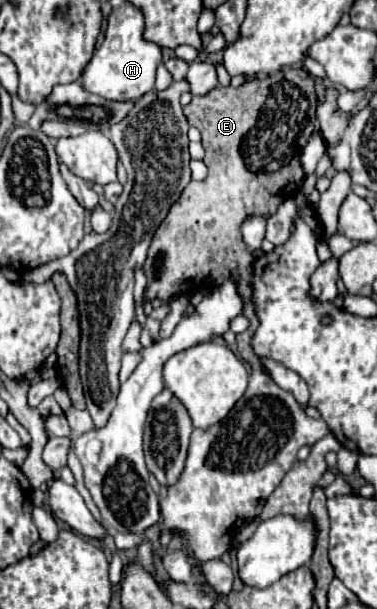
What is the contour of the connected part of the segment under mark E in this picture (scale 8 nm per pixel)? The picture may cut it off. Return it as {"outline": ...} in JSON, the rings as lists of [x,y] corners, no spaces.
{"outline":[[[287,69],[287,79],[285,79],[285,75],[281,77],[279,73],[271,73],[271,75],[267,75],[265,79],[247,81],[247,83],[243,83],[243,85],[237,87],[237,89],[233,89],[233,87],[215,87],[213,91],[209,91],[209,93],[203,95],[203,97],[193,97],[191,103],[183,107],[183,113],[185,113],[189,125],[197,127],[197,129],[201,131],[201,135],[203,135],[203,147],[205,147],[205,159],[203,159],[203,163],[205,163],[207,169],[209,169],[209,177],[207,177],[205,181],[191,181],[191,183],[183,189],[181,197],[171,205],[167,217],[163,219],[163,223],[157,227],[157,231],[155,231],[155,235],[153,235],[151,247],[149,247],[149,251],[147,251],[147,261],[145,261],[145,265],[143,265],[143,273],[145,273],[145,277],[147,277],[145,297],[147,297],[149,301],[153,301],[153,299],[169,301],[169,299],[175,297],[175,295],[195,293],[197,289],[203,291],[205,287],[207,287],[207,289],[213,289],[213,287],[219,287],[219,285],[225,283],[225,281],[235,281],[237,293],[245,293],[245,289],[249,287],[249,281],[251,281],[251,273],[253,273],[253,269],[251,269],[253,255],[247,251],[247,247],[245,247],[245,243],[243,243],[241,223],[243,223],[247,217],[251,217],[251,215],[261,215],[261,217],[273,215],[273,213],[277,211],[277,207],[285,201],[285,197],[289,197],[289,187],[291,187],[291,195],[295,195],[295,193],[299,191],[299,187],[301,187],[301,183],[303,183],[303,179],[305,179],[305,173],[303,173],[303,167],[301,167],[301,151],[303,151],[305,143],[309,141],[309,137],[311,137],[311,133],[313,133],[313,129],[315,129],[315,121],[317,121],[315,109],[317,109],[315,83],[313,83],[313,77],[311,77],[305,69]]]}

